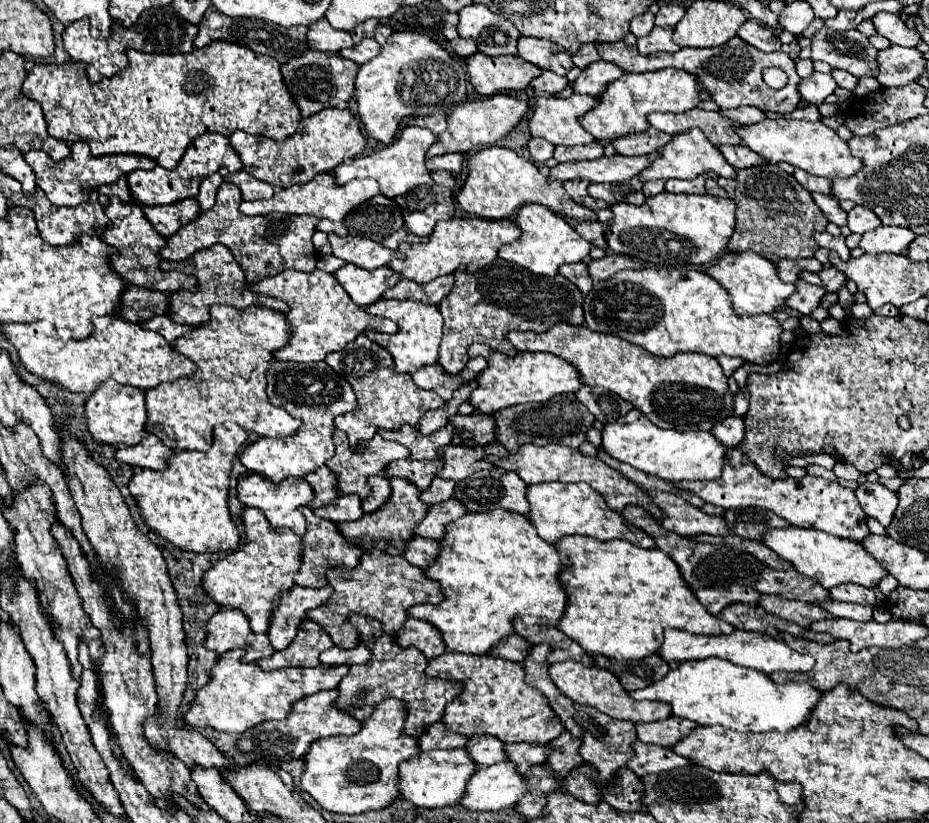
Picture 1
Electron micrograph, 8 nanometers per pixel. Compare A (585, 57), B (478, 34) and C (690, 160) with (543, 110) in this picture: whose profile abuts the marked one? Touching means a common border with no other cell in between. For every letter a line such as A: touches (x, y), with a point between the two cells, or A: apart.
A: apart
B: apart
C: apart

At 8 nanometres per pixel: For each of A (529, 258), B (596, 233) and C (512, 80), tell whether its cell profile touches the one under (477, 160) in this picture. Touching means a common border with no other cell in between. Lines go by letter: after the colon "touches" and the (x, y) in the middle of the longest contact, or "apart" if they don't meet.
A: touches (540, 204)
B: touches (588, 220)
C: apart

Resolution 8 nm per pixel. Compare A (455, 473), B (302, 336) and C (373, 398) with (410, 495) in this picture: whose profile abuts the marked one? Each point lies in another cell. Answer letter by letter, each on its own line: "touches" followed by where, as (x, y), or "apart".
A: apart
B: apart
C: apart

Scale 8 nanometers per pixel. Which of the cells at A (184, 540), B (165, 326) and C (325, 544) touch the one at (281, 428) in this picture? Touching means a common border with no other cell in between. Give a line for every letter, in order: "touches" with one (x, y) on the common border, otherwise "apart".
A: touches (211, 436)
B: touches (180, 335)
C: apart

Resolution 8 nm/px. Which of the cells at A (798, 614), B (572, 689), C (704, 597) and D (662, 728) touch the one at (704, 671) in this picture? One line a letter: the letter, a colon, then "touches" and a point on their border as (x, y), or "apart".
A: apart
B: touches (651, 700)
C: apart
D: touches (684, 718)

